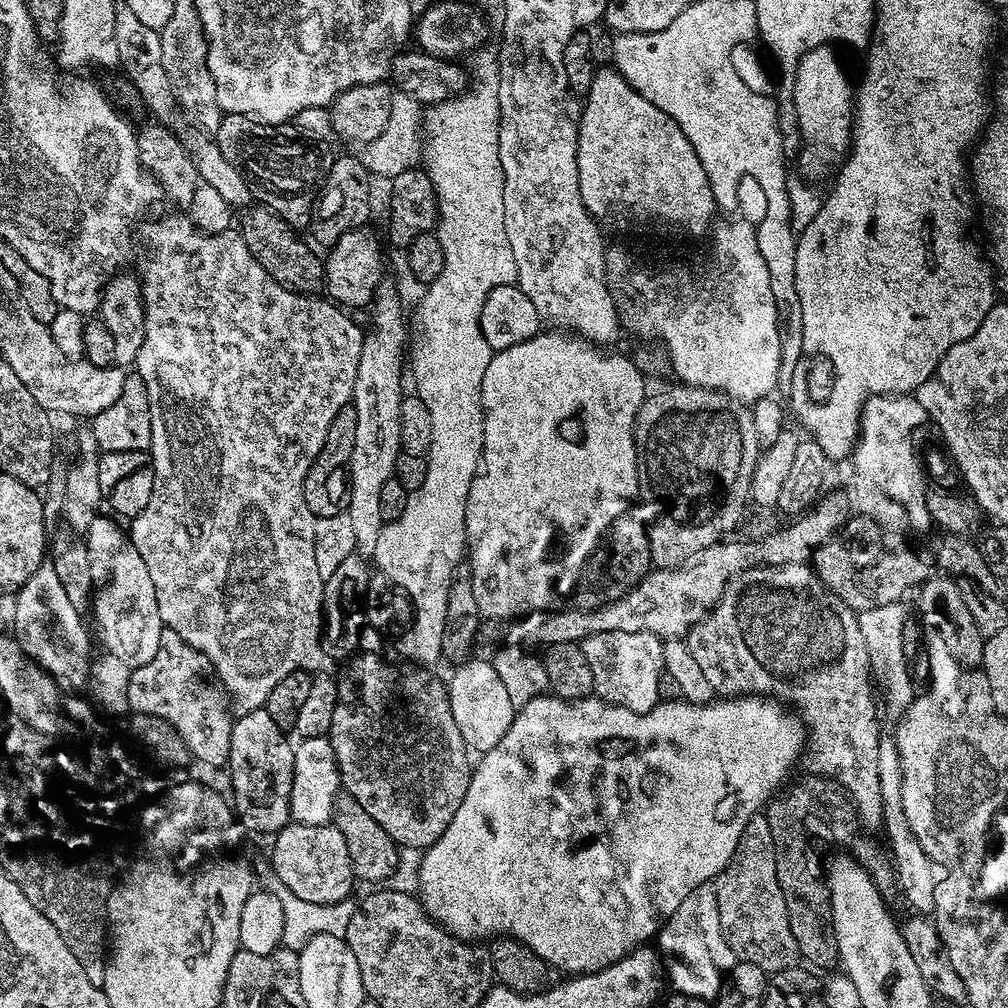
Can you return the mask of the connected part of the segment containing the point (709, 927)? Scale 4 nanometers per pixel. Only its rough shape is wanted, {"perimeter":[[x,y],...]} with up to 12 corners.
{"perimeter":[[715,883],[690,890],[658,933],[677,993],[715,1001],[736,955]]}

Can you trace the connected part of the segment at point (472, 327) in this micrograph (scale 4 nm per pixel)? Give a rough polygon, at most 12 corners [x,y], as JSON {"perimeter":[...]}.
{"perimeter":[[500,61],[422,112],[442,274],[410,344],[426,482],[374,564],[416,596],[432,666],[484,455],[480,329],[516,284],[498,152]]}

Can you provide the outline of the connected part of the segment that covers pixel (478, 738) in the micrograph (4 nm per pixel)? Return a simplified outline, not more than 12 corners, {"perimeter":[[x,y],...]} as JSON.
{"perimeter":[[470,658],[448,680],[454,722],[489,752],[516,709],[491,661]]}

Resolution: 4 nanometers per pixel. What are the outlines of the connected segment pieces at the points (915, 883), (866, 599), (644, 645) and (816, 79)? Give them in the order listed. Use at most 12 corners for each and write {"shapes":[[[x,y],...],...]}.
{"shapes":[[[881,737],[884,834],[899,891],[935,911],[935,864],[910,830],[893,737]],[[856,514],[810,557],[857,613],[905,599],[908,556]],[[610,630],[581,640],[595,695],[649,712],[661,703],[664,643]],[[832,46],[796,64],[800,164],[820,176],[850,151],[854,88]]]}

